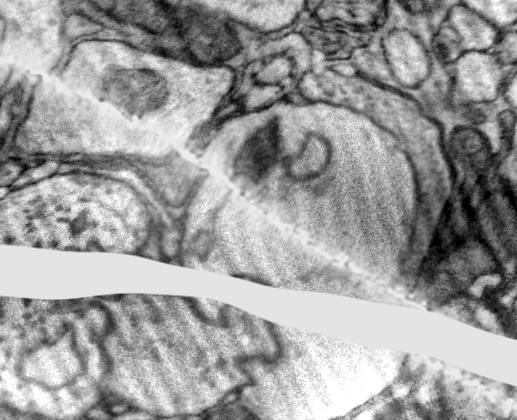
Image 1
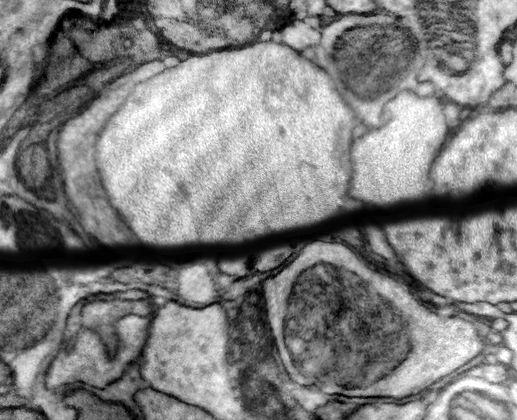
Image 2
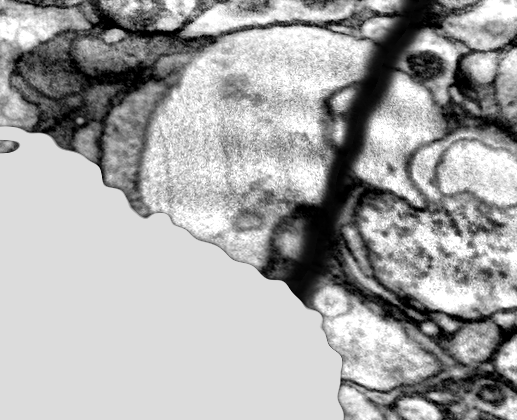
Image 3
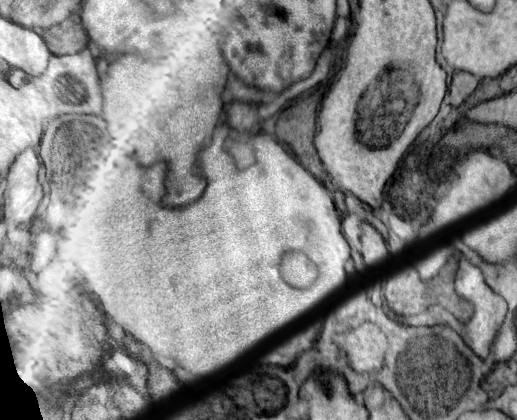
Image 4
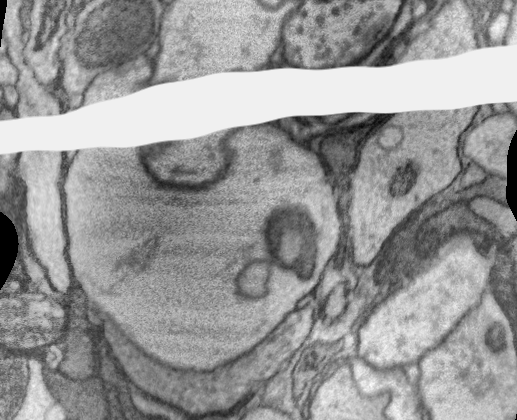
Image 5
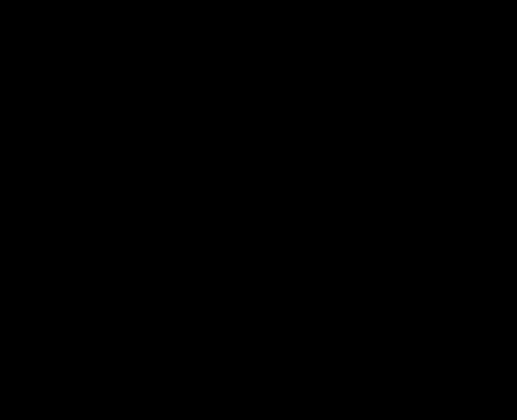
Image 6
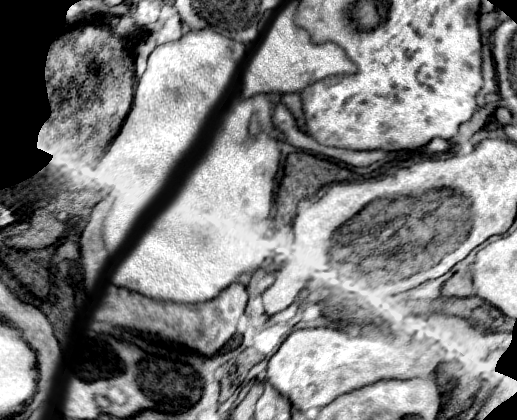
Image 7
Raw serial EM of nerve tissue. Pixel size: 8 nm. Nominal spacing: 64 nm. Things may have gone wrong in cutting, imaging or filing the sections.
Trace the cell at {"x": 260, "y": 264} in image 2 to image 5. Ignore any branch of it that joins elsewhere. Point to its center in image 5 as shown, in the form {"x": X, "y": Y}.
{"x": 335, "y": 306}

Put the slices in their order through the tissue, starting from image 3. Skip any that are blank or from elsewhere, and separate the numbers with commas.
3, 5, 1, 4, 7, 2

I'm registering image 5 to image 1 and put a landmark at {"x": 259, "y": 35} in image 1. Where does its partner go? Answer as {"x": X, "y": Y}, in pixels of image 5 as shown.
{"x": 369, "y": 300}

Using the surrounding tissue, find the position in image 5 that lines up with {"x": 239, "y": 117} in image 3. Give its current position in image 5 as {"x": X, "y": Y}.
{"x": 156, "y": 266}

